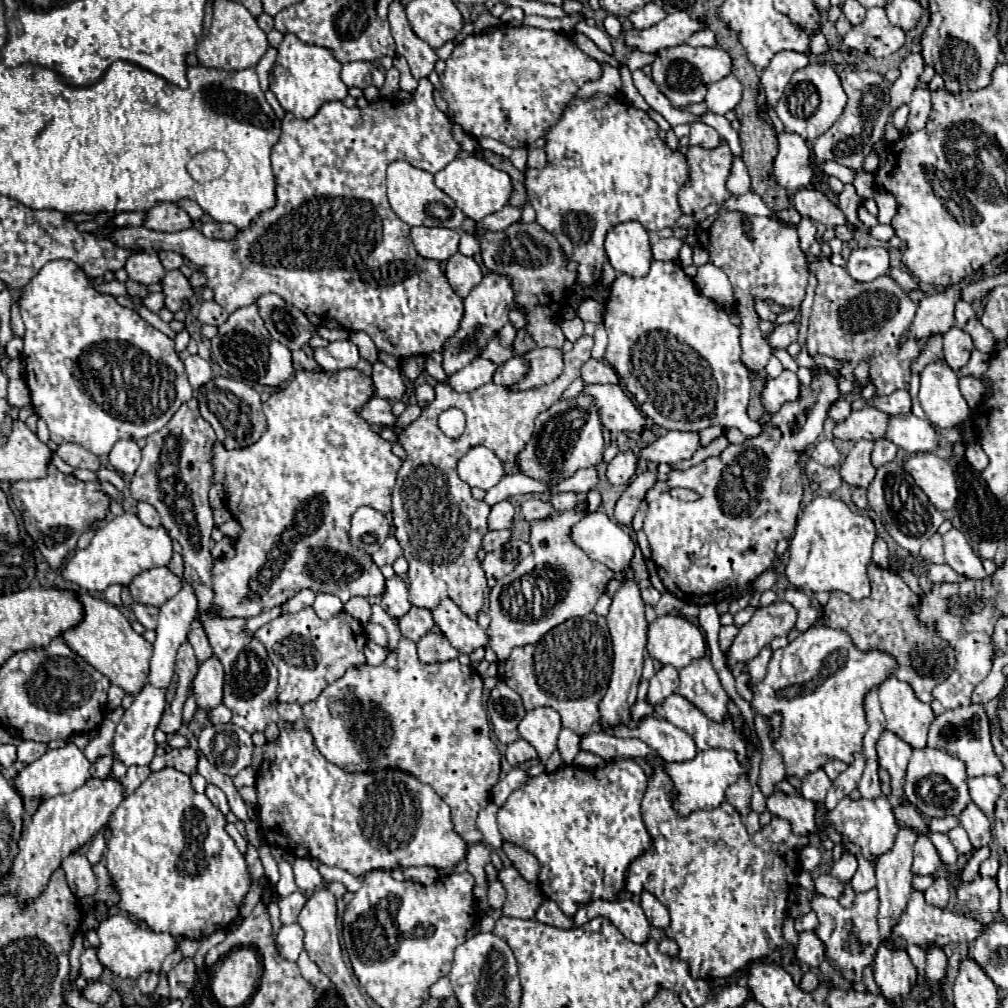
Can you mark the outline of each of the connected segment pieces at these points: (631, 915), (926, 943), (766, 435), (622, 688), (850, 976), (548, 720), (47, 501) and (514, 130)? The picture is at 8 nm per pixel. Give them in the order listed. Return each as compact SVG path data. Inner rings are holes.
M630 899L626 901L590 901L582 905L574 915L574 925L584 925L590 917L608 917L626 939L634 943L644 943L650 937L650 923L642 911L642 907Z
M912 891L906 909L900 915L900 921L892 927L894 935L902 939L902 943L914 943L918 945L922 951L928 951L930 947L944 947L948 943L966 943L974 937L980 935L980 923L972 921L970 917L952 913L952 911L942 911L934 905L928 905L924 901L924 895L920 891Z
M830 369L826 375L814 375L810 387L800 385L800 397L786 403L776 415L772 415L762 425L760 435L748 437L740 445L728 445L718 457L708 457L686 471L670 471L666 481L656 481L656 485L646 493L648 509L644 517L644 533L648 535L658 575L672 595L696 605L718 603L772 567L776 543L780 539L790 539L796 529L796 515L802 501L800 457L822 433L830 407L836 403L836 399L840 399L836 373L838 371ZM672 487L692 489L700 495L700 499L672 499L668 495L668 489Z
M628 579L622 583L622 587L618 589L618 593L612 599L610 613L606 619L608 619L610 639L614 645L614 665L612 665L612 677L610 677L608 691L598 705L602 729L614 727L614 725L624 725L630 721L630 709L636 703L636 691L638 691L638 683L642 677L648 621L644 617L644 601L640 597L640 589L634 581Z
M878 889L858 893L852 907L848 909L842 907L836 899L814 895L812 911L818 915L816 935L820 937L826 949L826 957L832 961L834 969L842 977L846 977L852 983L860 983L864 969L874 963L874 951L882 943L882 935L878 931Z
M538 707L524 715L524 719L518 725L518 731L520 737L536 749L538 757L546 761L556 749L560 727L560 715L552 707Z
M48 465L48 473L34 481L16 481L10 485L11 499L21 507L24 527L36 541L40 553L48 559L50 567L60 567L64 559L76 549L78 537L88 523L108 515L110 497L100 491L98 483L84 483L72 475L60 473L54 465Z
M502 25L494 33L472 33L456 45L446 59L444 73L440 73L440 93L448 103L448 117L474 139L492 137L508 147L528 147L562 117L564 107L578 89L600 75L600 63L584 55L568 35L536 27Z

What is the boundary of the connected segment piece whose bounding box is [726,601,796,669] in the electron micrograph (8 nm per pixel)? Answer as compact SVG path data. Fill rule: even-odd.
M776 601L768 607L758 607L752 619L738 631L726 663L732 669L738 661L754 659L774 637L786 637L796 623L796 609L786 601Z

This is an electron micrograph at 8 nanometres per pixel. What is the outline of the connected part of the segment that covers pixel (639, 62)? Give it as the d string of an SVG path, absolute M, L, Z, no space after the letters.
M630 51L630 55L626 57L628 67L644 67L644 65L652 65L652 61L654 61L652 53L640 53L640 51Z

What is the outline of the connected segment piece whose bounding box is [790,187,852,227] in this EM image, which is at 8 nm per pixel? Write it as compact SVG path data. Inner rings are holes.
M804 187L798 189L792 197L790 197L792 207L802 215L802 217L810 217L814 223L820 223L824 227L836 227L836 225L846 225L852 227L850 221L846 219L846 215L842 213L842 209L838 205L834 205L822 191L812 189L812 187Z

